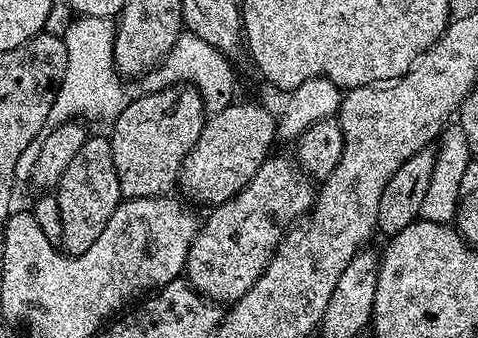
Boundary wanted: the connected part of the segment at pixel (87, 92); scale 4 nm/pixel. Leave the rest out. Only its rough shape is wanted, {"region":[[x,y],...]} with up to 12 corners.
{"region":[[78,16],[47,127],[113,124],[132,94],[114,18]]}

